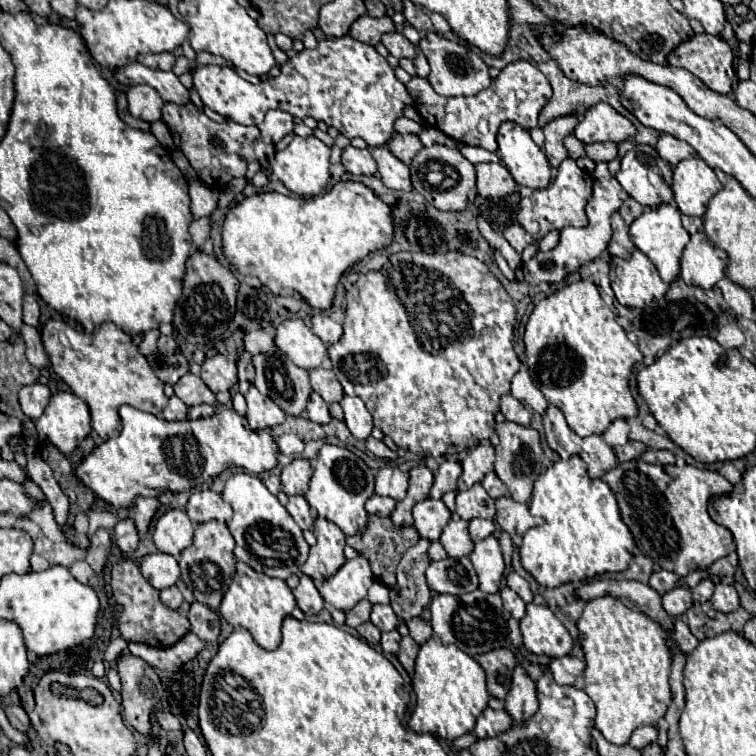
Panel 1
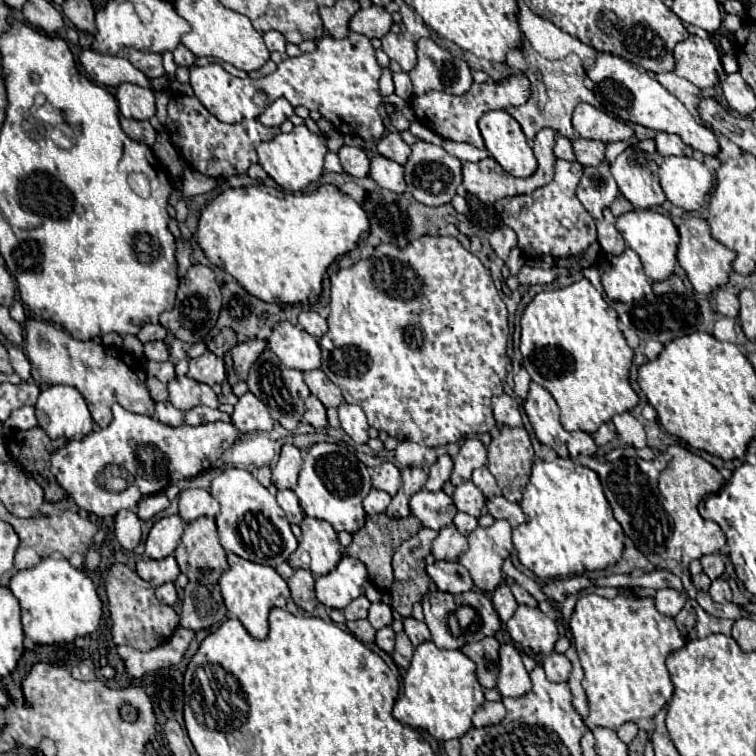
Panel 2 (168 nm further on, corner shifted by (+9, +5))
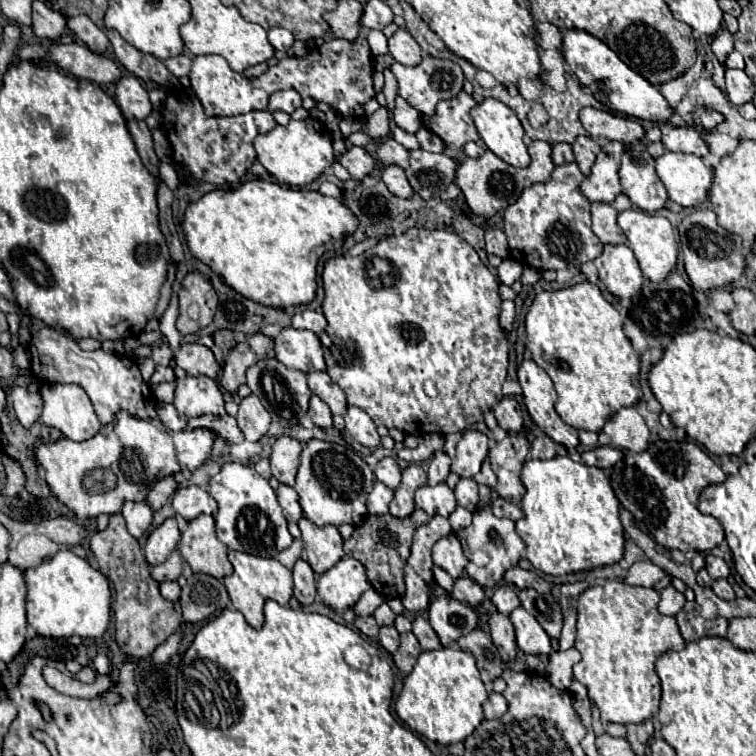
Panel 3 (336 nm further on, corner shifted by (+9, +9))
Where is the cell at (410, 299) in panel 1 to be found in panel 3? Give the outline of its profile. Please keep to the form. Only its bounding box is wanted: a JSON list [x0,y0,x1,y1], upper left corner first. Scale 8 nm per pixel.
[320,229,508,437]

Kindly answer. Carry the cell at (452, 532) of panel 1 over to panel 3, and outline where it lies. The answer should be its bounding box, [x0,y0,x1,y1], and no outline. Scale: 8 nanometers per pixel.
[432,533,468,579]

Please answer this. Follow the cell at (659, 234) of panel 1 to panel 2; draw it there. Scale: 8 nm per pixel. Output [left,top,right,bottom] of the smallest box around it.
[616,209,680,281]

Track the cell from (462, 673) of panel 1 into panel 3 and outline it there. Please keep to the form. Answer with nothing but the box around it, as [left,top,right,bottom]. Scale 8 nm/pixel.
[394,647,488,745]

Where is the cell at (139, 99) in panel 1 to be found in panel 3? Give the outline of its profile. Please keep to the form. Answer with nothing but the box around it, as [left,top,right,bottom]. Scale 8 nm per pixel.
[116,75,152,119]

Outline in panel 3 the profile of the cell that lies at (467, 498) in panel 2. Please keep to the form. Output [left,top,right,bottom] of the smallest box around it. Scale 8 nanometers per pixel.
[456,479,478,511]

